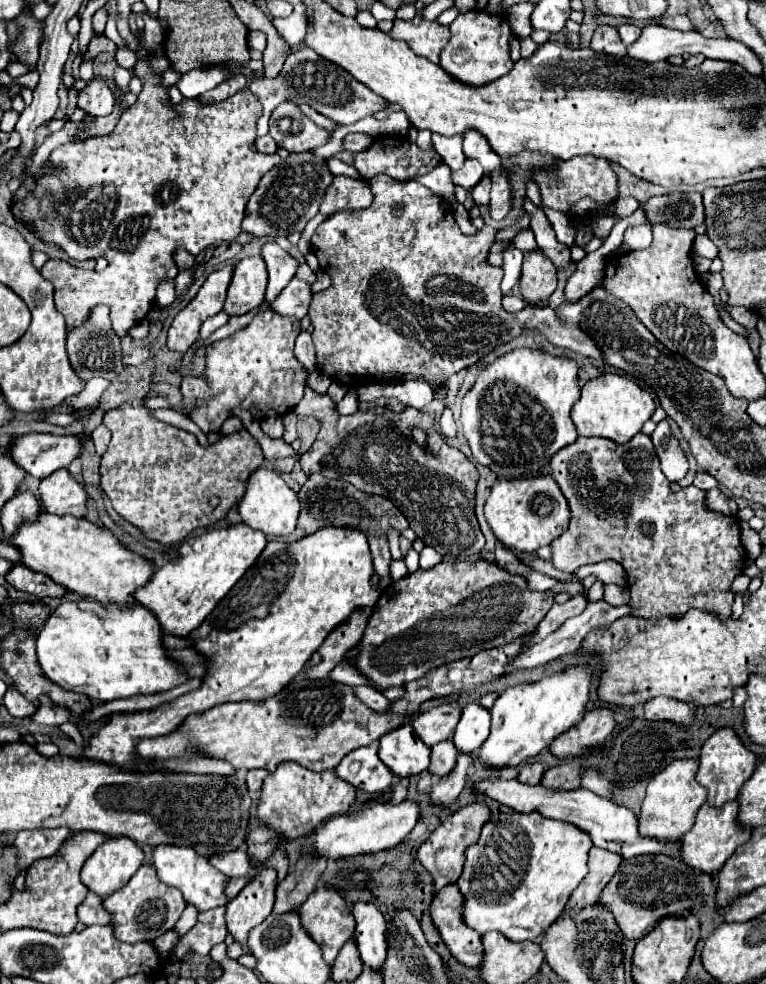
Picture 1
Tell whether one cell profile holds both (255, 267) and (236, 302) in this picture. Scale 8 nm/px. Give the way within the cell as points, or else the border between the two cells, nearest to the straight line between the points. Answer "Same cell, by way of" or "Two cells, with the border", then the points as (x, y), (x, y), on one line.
Same cell, by way of (248, 298)

